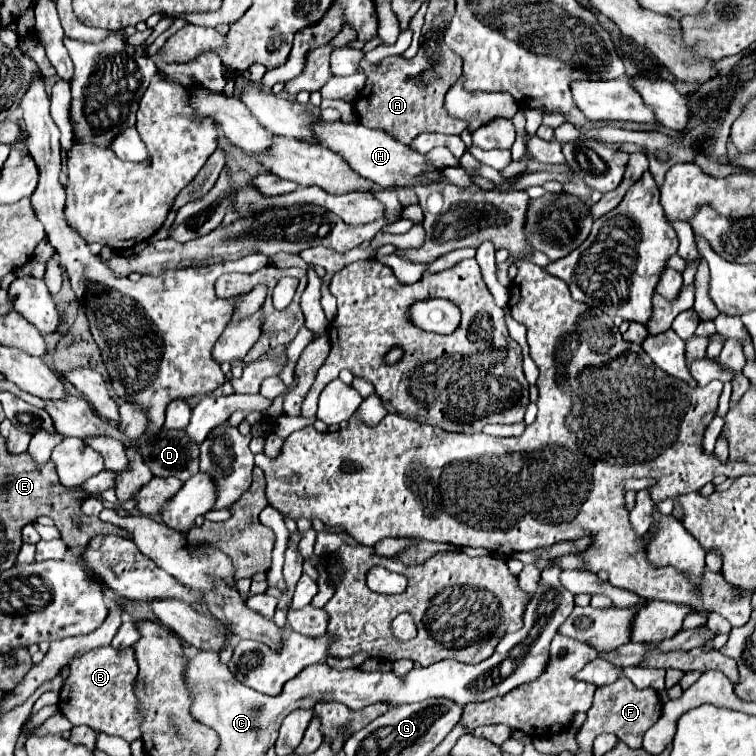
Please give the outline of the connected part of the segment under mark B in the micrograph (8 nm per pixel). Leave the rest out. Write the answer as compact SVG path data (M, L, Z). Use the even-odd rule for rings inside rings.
M112 646L94 648L82 658L72 660L70 676L60 690L58 708L72 724L86 724L94 732L120 736L128 742L140 738L140 716L135 691L142 688L138 682L139 668L134 650L114 650Z

